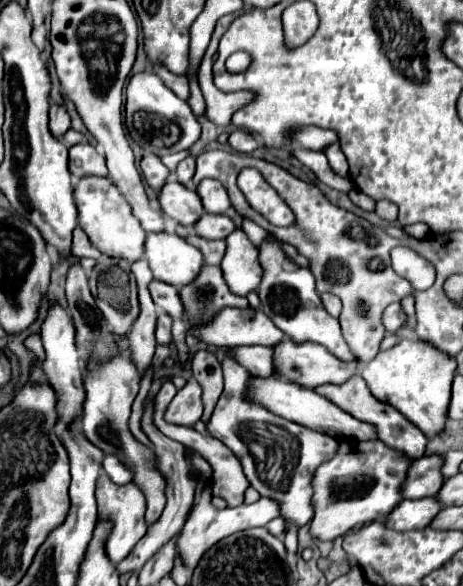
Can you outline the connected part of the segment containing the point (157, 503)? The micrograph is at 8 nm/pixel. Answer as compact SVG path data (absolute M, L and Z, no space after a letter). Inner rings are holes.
M115 335L115 339L121 343L121 355L113 357L111 361L91 367L91 371L87 373L85 379L85 391L87 391L87 399L83 403L83 429L87 439L99 447L103 451L103 455L115 455L125 467L129 467L133 471L133 483L143 491L145 499L147 499L147 511L145 511L145 521L151 525L153 521L159 519L163 507L165 507L165 489L167 489L167 481L163 477L163 473L159 471L159 467L155 465L155 451L151 451L149 445L143 445L141 441L137 441L131 431L129 431L129 415L131 415L131 403L139 391L139 373L135 369L135 365L131 363L129 351L123 343L121 337Z

